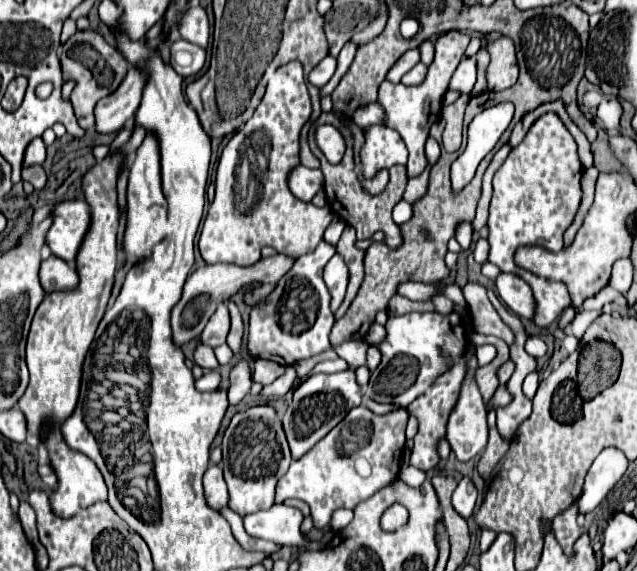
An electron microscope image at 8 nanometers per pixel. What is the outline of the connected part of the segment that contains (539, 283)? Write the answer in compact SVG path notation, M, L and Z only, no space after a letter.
M544 114L532 124L522 144L510 152L494 176L494 196L488 216L488 262L530 284L536 302L532 322L538 328L548 328L562 310L570 306L568 288L564 282L540 278L520 268L514 262L514 254L520 246L540 246L550 252L560 252L564 248L564 232L572 224L582 202L582 170L576 140L564 122L554 114Z

